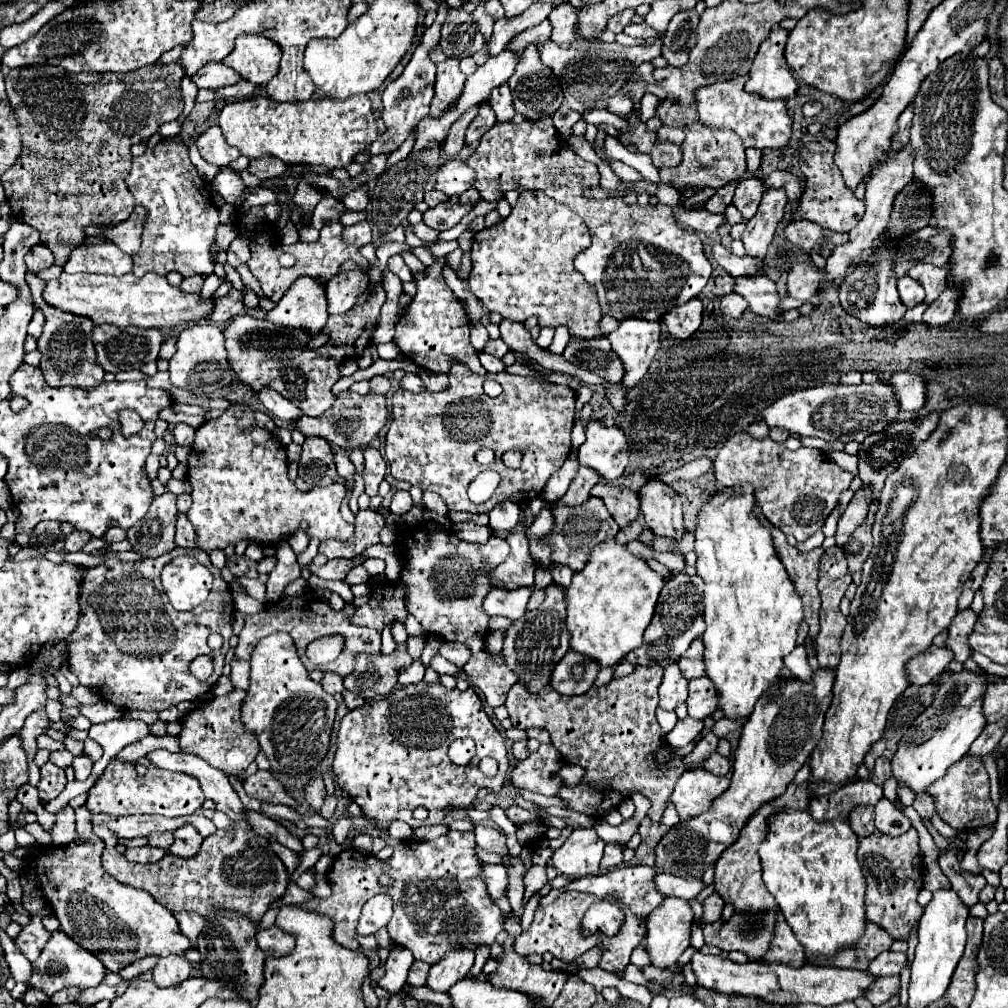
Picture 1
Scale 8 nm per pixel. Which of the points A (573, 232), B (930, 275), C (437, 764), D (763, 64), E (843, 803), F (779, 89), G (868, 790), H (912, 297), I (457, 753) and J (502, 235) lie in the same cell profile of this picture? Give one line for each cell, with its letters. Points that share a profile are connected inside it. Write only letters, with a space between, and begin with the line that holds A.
A J
B
C
D F
E G
H
I

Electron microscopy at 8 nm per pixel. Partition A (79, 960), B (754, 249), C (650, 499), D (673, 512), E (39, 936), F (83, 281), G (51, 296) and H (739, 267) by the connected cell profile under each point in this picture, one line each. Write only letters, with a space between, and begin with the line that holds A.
A
B
C D
E
F G
H

